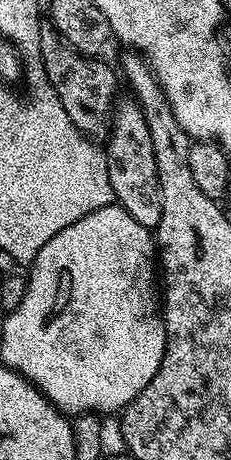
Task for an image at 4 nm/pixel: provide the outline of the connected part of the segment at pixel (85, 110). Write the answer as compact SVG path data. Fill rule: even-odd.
M49 22L41 23L41 58L47 80L53 86L57 98L61 98L61 106L65 106L65 114L69 114L73 126L77 126L77 130L92 140L102 141L111 131L111 114L117 103L116 69L114 72L105 61L99 60L103 58L85 56L75 48L70 48Z

